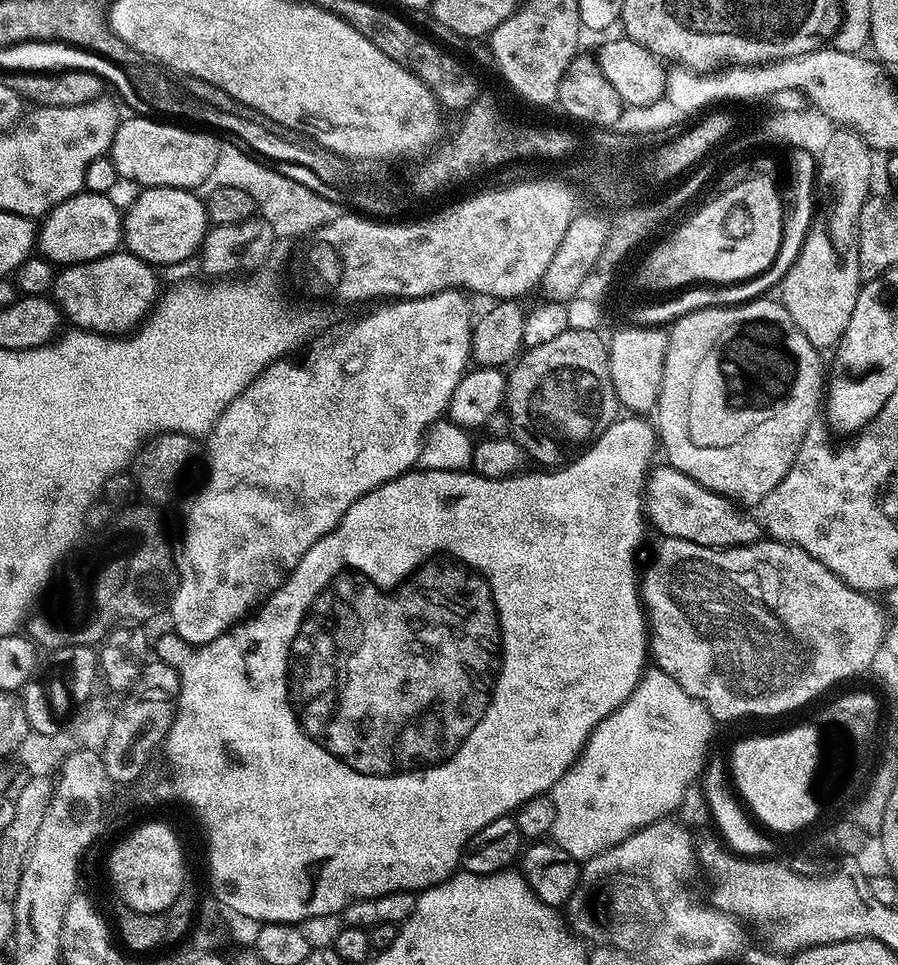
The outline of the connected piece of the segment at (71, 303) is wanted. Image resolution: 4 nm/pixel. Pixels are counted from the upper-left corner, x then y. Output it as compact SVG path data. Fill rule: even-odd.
M117 250L90 262L70 264L61 267L52 281L51 299L66 317L69 325L85 332L101 332L103 336L119 336L127 334L139 325L148 315L152 305L157 301L156 276L153 265L127 250Z

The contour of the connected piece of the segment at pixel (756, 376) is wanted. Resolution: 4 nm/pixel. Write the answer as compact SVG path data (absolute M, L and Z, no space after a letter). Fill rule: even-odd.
M757 298L748 301L747 304L730 304L727 306L713 306L711 308L699 308L693 312L686 313L685 316L679 316L673 320L667 329L668 345L666 346L666 362L662 370L662 382L660 383L660 397L656 399L654 409L654 427L658 433L658 444L668 455L667 463L678 469L682 474L694 478L702 486L706 486L712 492L717 492L719 496L726 496L733 502L744 502L740 500L755 501L759 496L770 494L782 478L790 470L798 450L802 446L802 438L806 438L806 430L817 423L819 414L822 412L822 401L826 396L826 364L820 361L822 356L821 349L816 348L794 326L794 318L784 309L779 299Z

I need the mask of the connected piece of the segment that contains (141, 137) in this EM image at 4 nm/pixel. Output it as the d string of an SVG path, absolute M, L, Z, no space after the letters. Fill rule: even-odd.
M136 114L132 118L133 120L121 119L110 149L121 181L133 180L136 186L145 188L196 190L210 177L210 172L218 161L221 146L221 141L215 140L211 131L195 132L192 128L183 128L180 125L183 123L150 120L147 115Z

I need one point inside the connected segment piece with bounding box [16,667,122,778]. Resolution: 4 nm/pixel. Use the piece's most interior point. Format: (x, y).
(41, 755)

